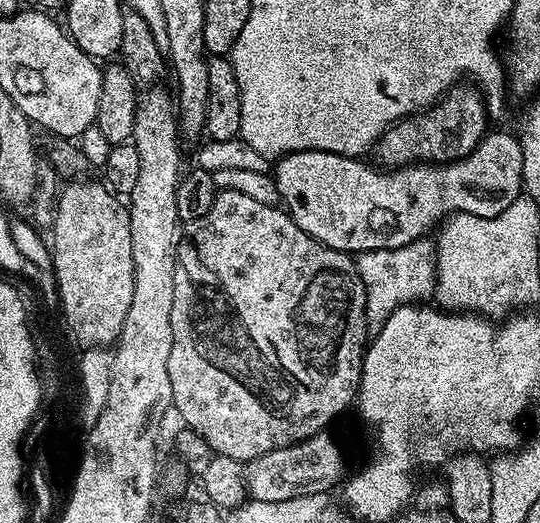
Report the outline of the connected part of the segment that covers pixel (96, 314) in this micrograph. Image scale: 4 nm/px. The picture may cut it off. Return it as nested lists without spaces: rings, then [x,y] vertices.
[[[74,179],[61,186],[56,197],[56,208],[52,233],[54,245],[52,254],[54,273],[58,286],[58,304],[66,308],[72,331],[80,334],[85,341],[103,341],[107,347],[113,346],[124,327],[128,307],[132,304],[132,227],[130,210],[120,202],[119,194],[111,191],[101,180]]]

